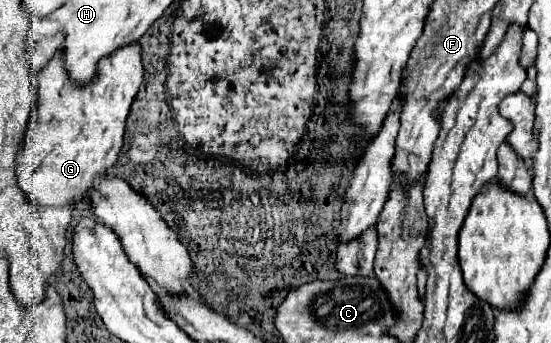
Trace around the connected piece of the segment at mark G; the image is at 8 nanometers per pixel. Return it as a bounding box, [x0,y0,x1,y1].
[17,42,143,206]

